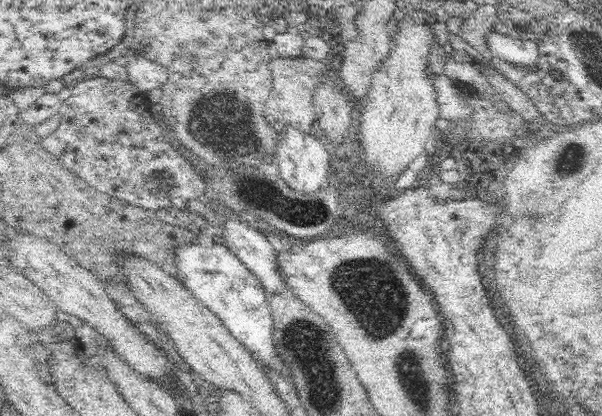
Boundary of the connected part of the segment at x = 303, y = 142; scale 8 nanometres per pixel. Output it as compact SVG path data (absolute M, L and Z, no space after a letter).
M294 126L287 128L283 134L277 154L273 154L275 162L280 168L280 178L288 184L293 192L301 194L313 194L319 191L324 185L327 185L329 172L329 156L325 152L325 146L319 142L319 138L313 138L314 133L305 135Z

